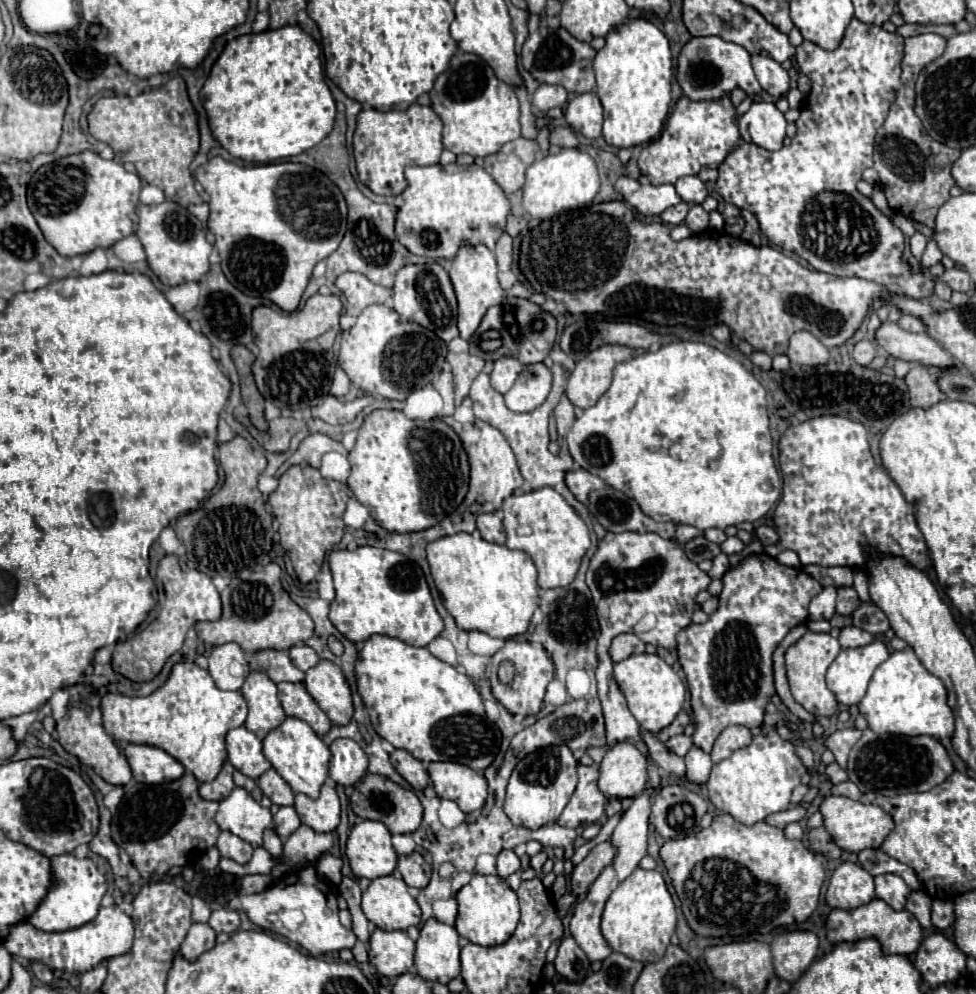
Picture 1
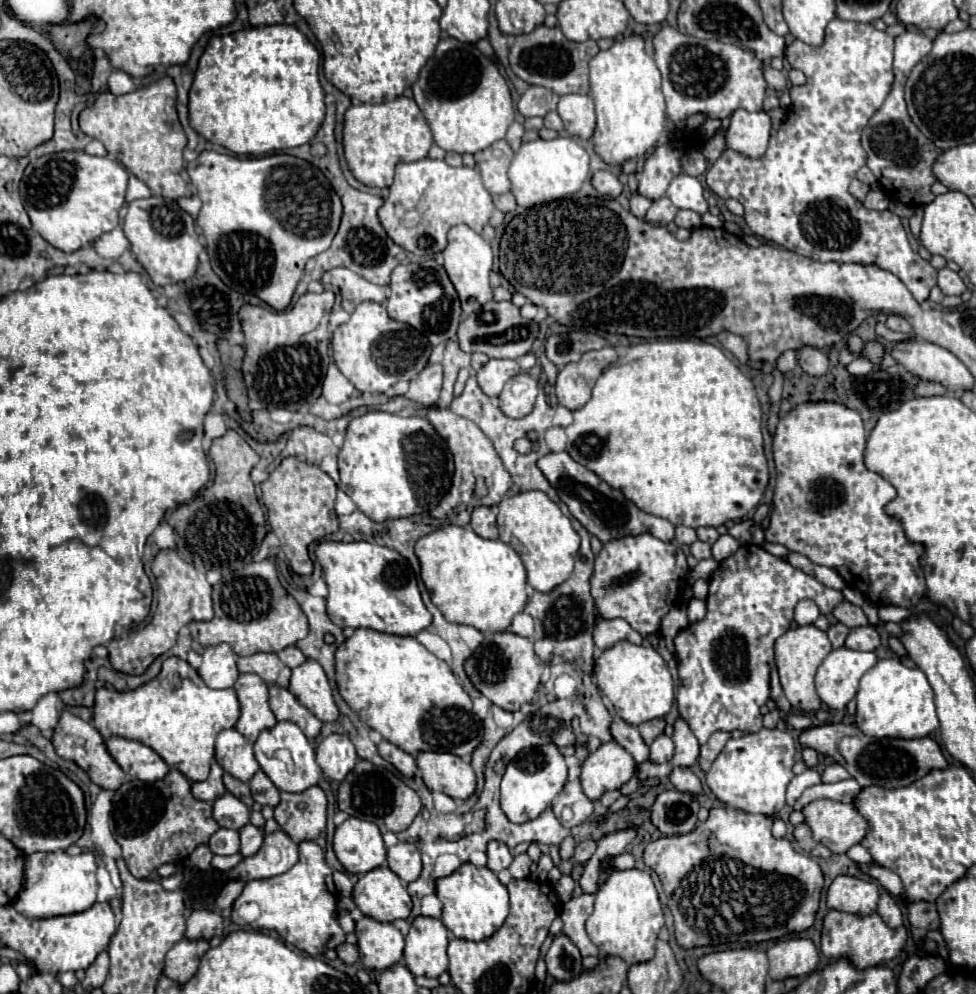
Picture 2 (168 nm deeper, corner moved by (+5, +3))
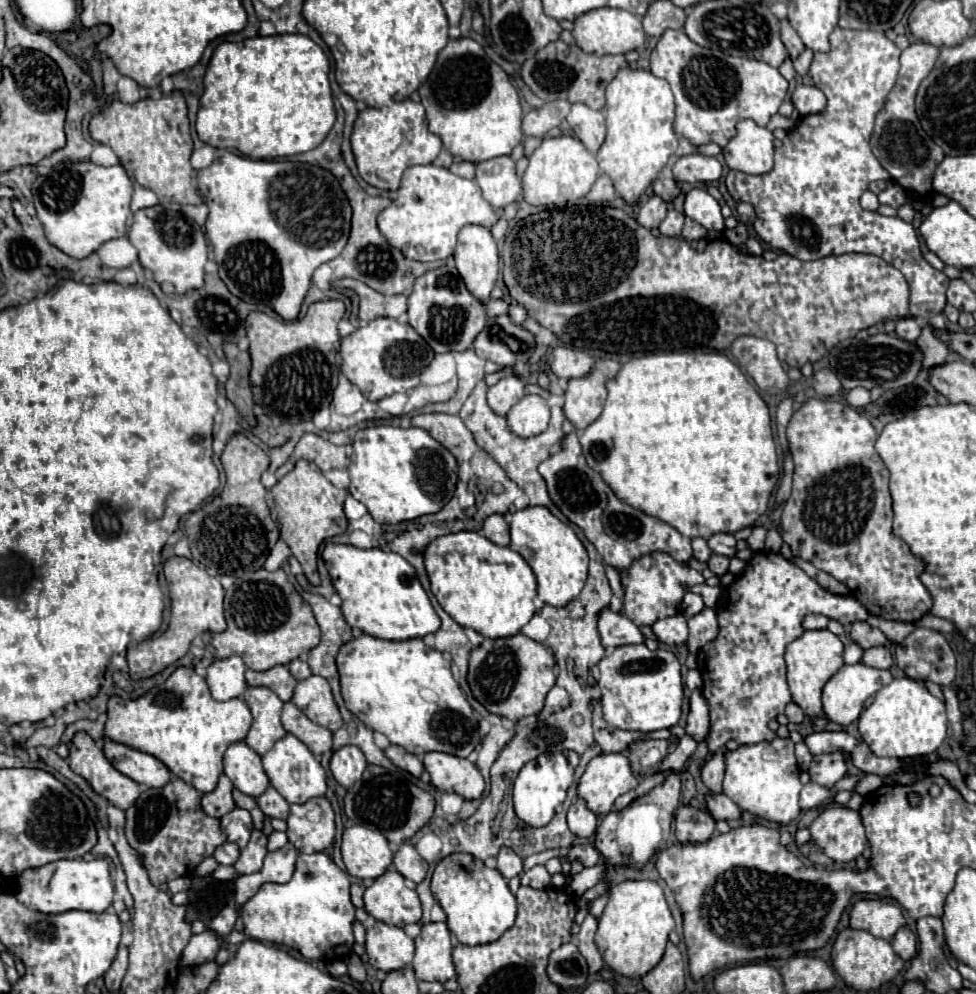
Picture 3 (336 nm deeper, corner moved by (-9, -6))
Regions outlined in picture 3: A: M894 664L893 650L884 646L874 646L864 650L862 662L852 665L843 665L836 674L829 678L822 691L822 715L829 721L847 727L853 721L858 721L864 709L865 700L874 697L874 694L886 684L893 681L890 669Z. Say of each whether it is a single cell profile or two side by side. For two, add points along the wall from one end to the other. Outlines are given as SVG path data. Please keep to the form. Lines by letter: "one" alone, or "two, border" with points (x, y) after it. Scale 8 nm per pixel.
A: two, border (861, 662), (871, 667), (889, 670)

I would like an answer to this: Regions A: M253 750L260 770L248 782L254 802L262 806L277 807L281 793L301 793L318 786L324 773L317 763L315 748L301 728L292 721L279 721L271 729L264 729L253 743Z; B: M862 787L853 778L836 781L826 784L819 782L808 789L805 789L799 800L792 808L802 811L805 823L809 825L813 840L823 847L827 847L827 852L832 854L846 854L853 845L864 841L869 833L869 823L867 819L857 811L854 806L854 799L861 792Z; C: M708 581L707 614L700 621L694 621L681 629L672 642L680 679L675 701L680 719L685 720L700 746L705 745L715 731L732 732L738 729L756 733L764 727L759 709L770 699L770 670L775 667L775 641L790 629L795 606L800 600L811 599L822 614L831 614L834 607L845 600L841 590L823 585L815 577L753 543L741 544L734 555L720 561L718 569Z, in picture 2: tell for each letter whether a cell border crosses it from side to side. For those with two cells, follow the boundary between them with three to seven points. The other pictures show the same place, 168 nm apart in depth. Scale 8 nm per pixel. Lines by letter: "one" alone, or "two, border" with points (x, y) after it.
A: two, border (260, 770), (271, 781), (281, 792)
B: two, border (853, 804), (832, 798), (816, 798), (811, 800), (802, 810)
C: one

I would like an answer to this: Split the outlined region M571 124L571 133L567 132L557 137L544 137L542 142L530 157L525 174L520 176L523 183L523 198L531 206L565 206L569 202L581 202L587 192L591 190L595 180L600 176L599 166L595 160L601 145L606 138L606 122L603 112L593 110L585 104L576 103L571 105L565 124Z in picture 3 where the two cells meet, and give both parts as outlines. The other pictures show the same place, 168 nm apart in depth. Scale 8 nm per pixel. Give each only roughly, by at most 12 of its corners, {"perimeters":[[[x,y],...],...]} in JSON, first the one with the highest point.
{"perimeters":[[[571,105],[565,124],[591,154],[606,138],[603,112]],[[544,137],[530,157],[531,206],[581,202],[600,176],[583,142]]]}

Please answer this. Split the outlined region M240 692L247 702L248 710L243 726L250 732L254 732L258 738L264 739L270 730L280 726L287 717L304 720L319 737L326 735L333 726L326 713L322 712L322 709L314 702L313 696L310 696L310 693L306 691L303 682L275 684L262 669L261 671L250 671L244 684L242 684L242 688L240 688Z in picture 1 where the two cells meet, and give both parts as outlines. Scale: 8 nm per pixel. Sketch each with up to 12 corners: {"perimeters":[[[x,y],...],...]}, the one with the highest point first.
{"perimeters":[[[250,671],[240,692],[245,728],[264,739],[287,716],[277,684]],[[280,682],[287,717],[304,720],[319,737],[331,720],[303,682]]]}

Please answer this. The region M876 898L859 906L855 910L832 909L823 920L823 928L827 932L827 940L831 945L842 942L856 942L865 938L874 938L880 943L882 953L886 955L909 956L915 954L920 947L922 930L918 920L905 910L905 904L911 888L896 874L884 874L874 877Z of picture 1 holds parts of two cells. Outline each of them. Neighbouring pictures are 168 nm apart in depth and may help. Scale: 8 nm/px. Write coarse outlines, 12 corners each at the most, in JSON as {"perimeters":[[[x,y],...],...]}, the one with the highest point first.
{"perimeters":[[[896,874],[874,877],[876,897],[905,910],[911,888]],[[877,897],[832,909],[831,945],[874,938],[886,955],[915,954],[923,928]]]}

